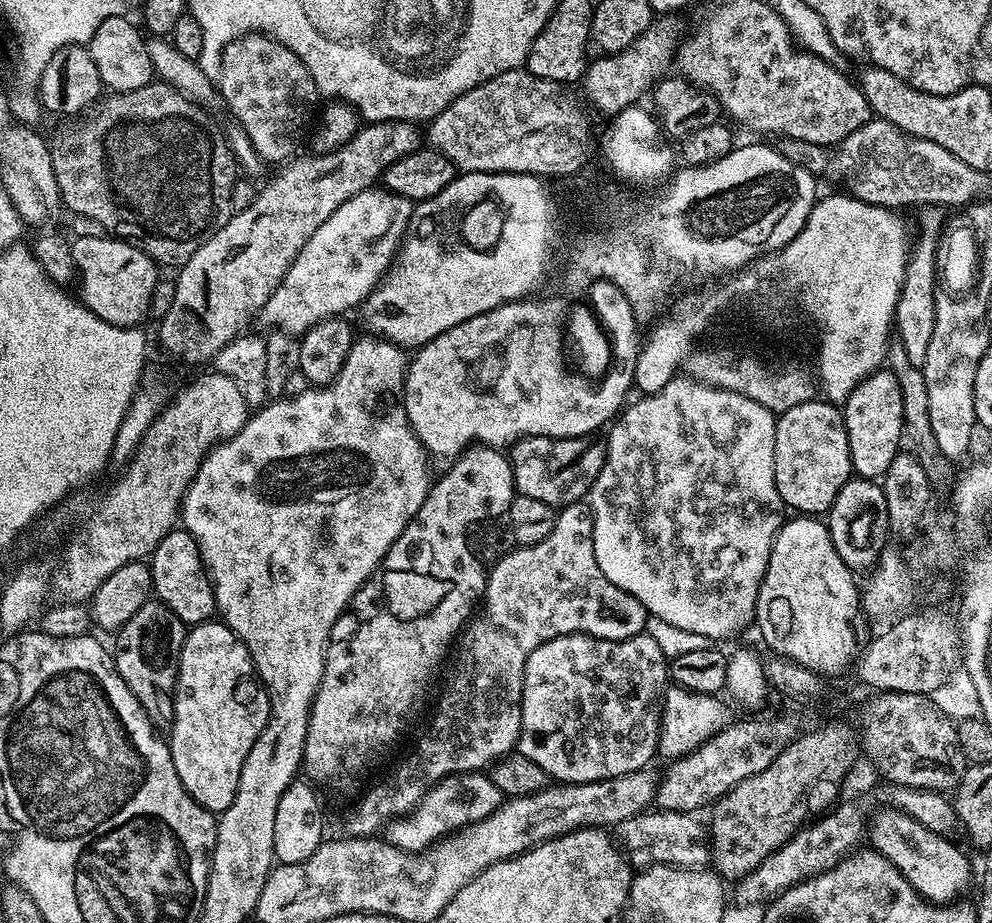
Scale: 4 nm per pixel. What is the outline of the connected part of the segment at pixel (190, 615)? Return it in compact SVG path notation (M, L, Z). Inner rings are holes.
M173 530L158 542L150 557L152 590L159 600L174 612L185 626L195 626L211 621L217 615L216 595L212 592L212 581L204 571L198 546L190 533Z

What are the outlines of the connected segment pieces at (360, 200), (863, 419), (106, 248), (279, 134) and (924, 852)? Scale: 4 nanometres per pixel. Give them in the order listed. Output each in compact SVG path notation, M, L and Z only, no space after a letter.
M382 186L367 188L354 194L350 202L342 202L342 206L338 206L338 210L334 210L334 214L330 214L330 218L326 218L326 222L322 222L322 226L318 226L314 234L310 234L310 242L302 246L296 261L288 267L282 282L268 299L263 315L269 316L276 323L273 325L277 329L290 332L299 338L318 321L328 316L348 314L351 308L359 309L397 259L402 241L408 231L413 207L413 201L390 192Z
M877 370L862 380L848 399L843 401L844 425L848 431L848 445L852 471L857 477L879 481L901 451L904 437L902 391L898 380L887 370Z
M108 234L100 236L80 236L72 240L72 257L76 263L78 280L80 276L79 299L88 311L98 318L102 318L108 324L113 324L119 328L134 328L143 325L144 315L148 312L148 307L152 304L152 295L156 292L156 271L158 265L143 247L129 242L123 238L113 238Z
M249 32L247 36L240 36L234 42L223 45L222 51L224 52L220 56L220 80L218 76L218 87L223 100L226 105L228 103L228 108L233 112L235 123L240 124L246 130L246 134L250 138L250 142L254 146L256 153L262 157L265 162L272 162L272 160L280 160L279 162L287 161L289 158L295 157L297 155L300 143L302 145L306 140L306 133L309 131L310 122L308 124L308 119L312 116L312 107L316 104L316 99L318 99L318 93L316 90L316 83L314 78L310 74L310 70L306 70L306 66L302 62L302 58L298 58L298 54L294 54L294 50L290 50L282 42L278 42L273 36L262 36L258 32Z
M884 810L870 824L871 847L882 853L892 865L904 875L906 882L925 900L937 905L948 906L959 901L968 883L972 880L972 868L960 848L951 844L947 835L940 835L922 826L904 812Z

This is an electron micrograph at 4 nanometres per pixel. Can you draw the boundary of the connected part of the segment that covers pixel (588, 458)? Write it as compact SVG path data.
M591 435L555 440L553 436L525 436L510 448L512 483L522 496L540 499L555 510L583 501L604 465L606 448Z

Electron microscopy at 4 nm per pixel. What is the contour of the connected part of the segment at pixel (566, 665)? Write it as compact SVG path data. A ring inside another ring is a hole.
M646 634L631 636L625 640L599 640L593 636L559 636L548 640L538 650L528 656L524 671L524 689L522 690L522 726L518 741L518 752L537 763L553 781L565 784L589 784L622 774L637 772L640 768L649 767L658 752L660 742L660 713L664 706L664 693L669 687L668 660L662 654L662 646Z

